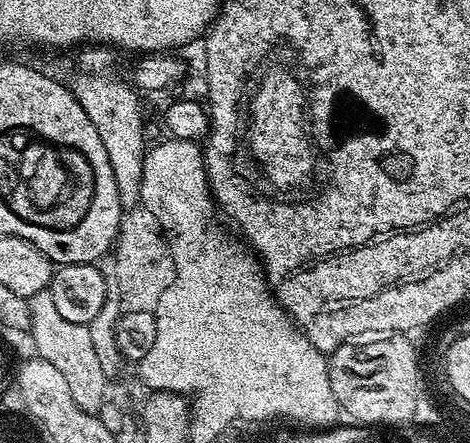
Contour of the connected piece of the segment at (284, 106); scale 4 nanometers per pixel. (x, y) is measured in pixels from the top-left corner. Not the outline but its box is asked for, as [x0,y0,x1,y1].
[248,72,313,182]

